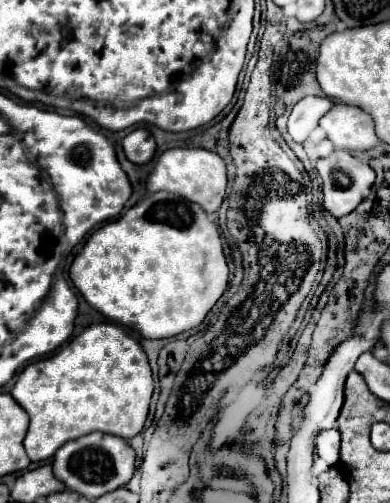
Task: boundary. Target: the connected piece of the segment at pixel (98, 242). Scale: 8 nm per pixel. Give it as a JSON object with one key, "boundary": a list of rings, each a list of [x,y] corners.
{"boundary":[[[159,191],[159,193],[153,193],[153,195],[147,195],[145,199],[141,199],[137,205],[133,205],[125,215],[121,215],[119,219],[115,221],[109,221],[105,223],[103,227],[99,227],[97,231],[93,231],[93,235],[85,241],[83,249],[75,255],[71,267],[69,267],[69,277],[73,281],[73,285],[77,287],[77,291],[83,295],[83,299],[99,313],[103,313],[107,319],[139,333],[141,337],[145,339],[165,339],[165,337],[175,337],[183,331],[189,331],[193,327],[197,327],[205,315],[209,313],[209,309],[217,303],[217,299],[223,295],[225,287],[227,287],[227,281],[229,281],[229,267],[227,267],[227,261],[223,257],[223,249],[221,249],[221,237],[219,237],[219,229],[217,225],[213,223],[213,219],[203,213],[203,209],[191,201],[185,201],[173,193],[167,193],[167,191]]]}

